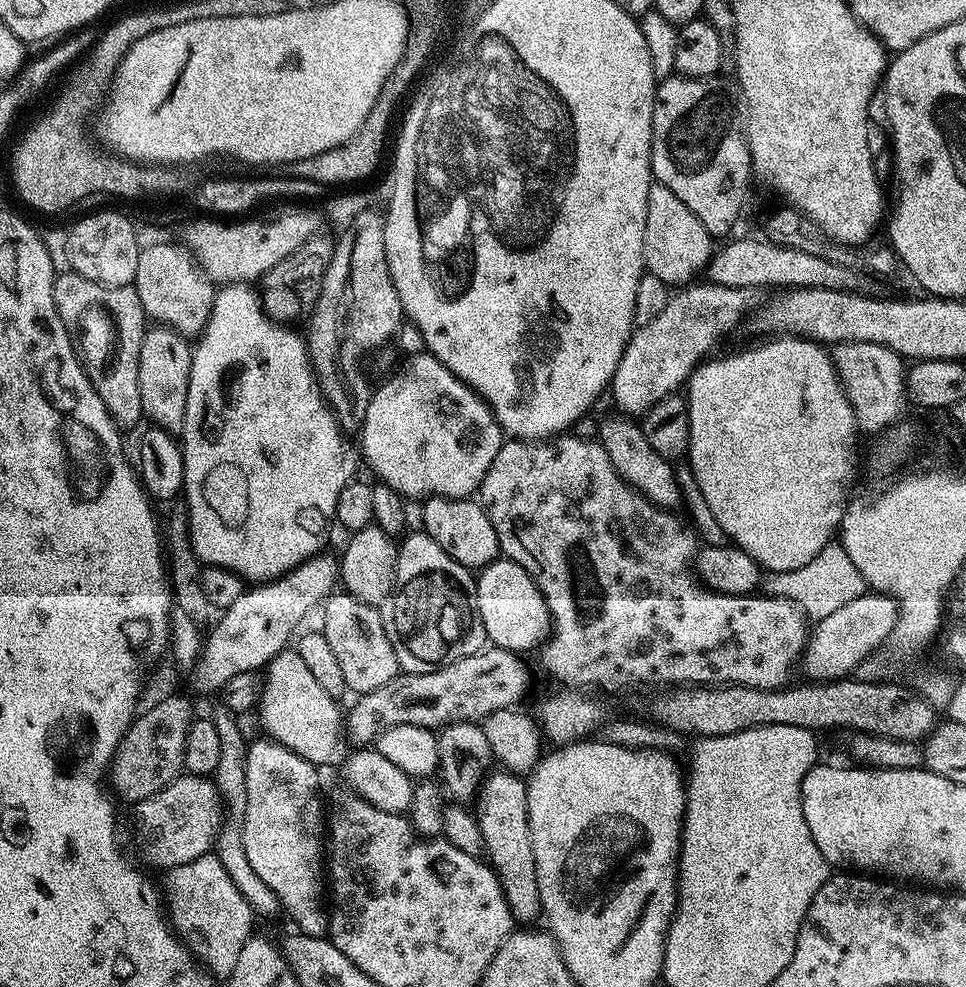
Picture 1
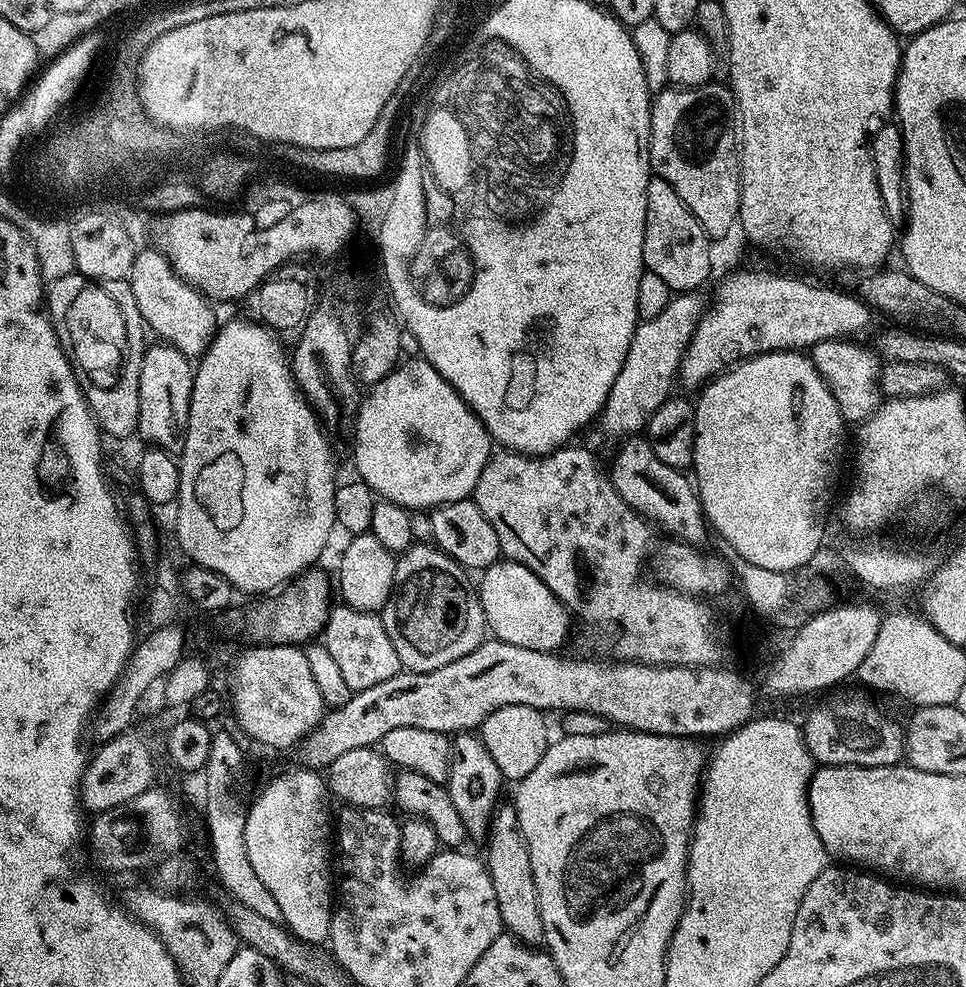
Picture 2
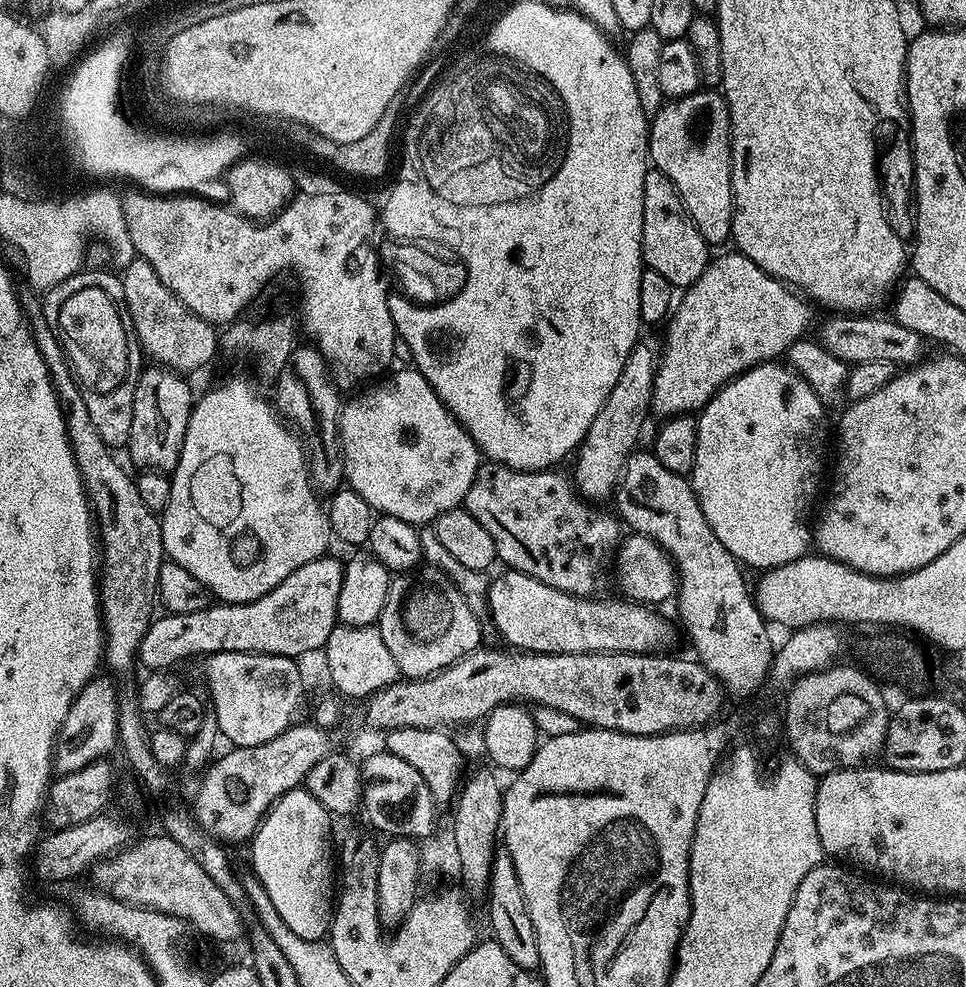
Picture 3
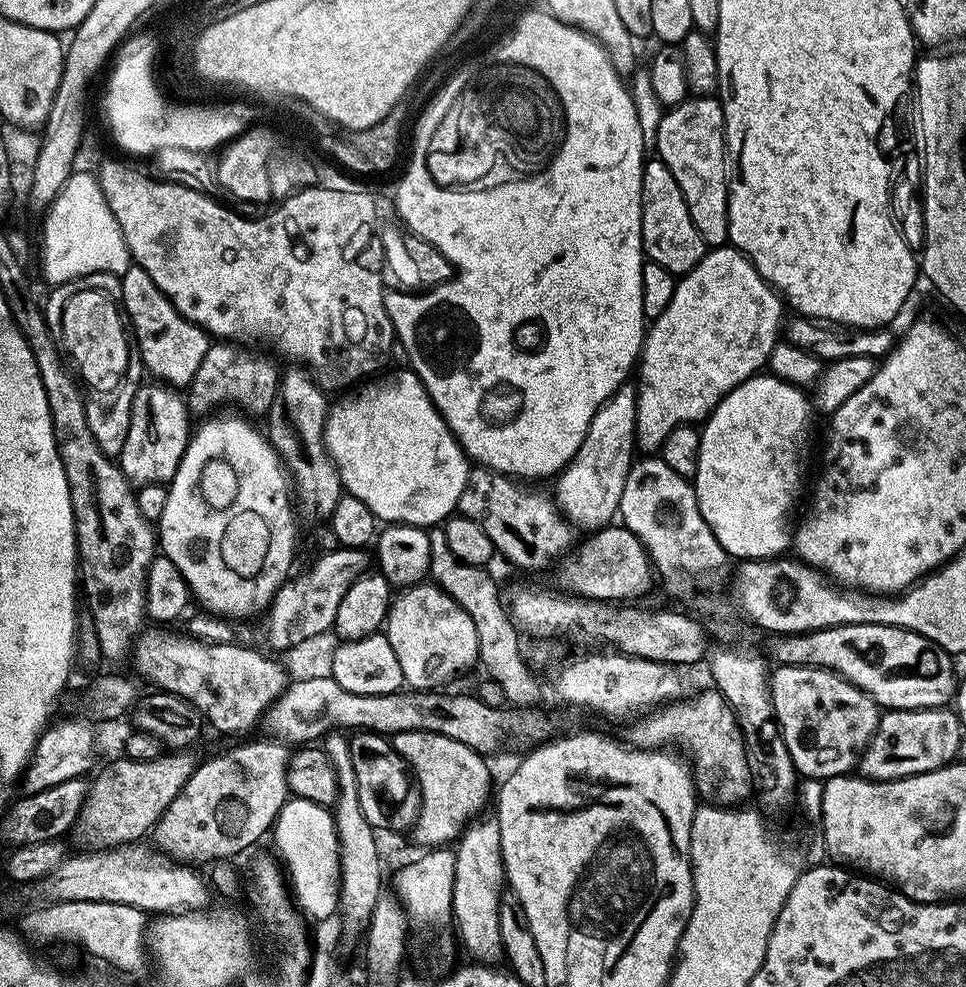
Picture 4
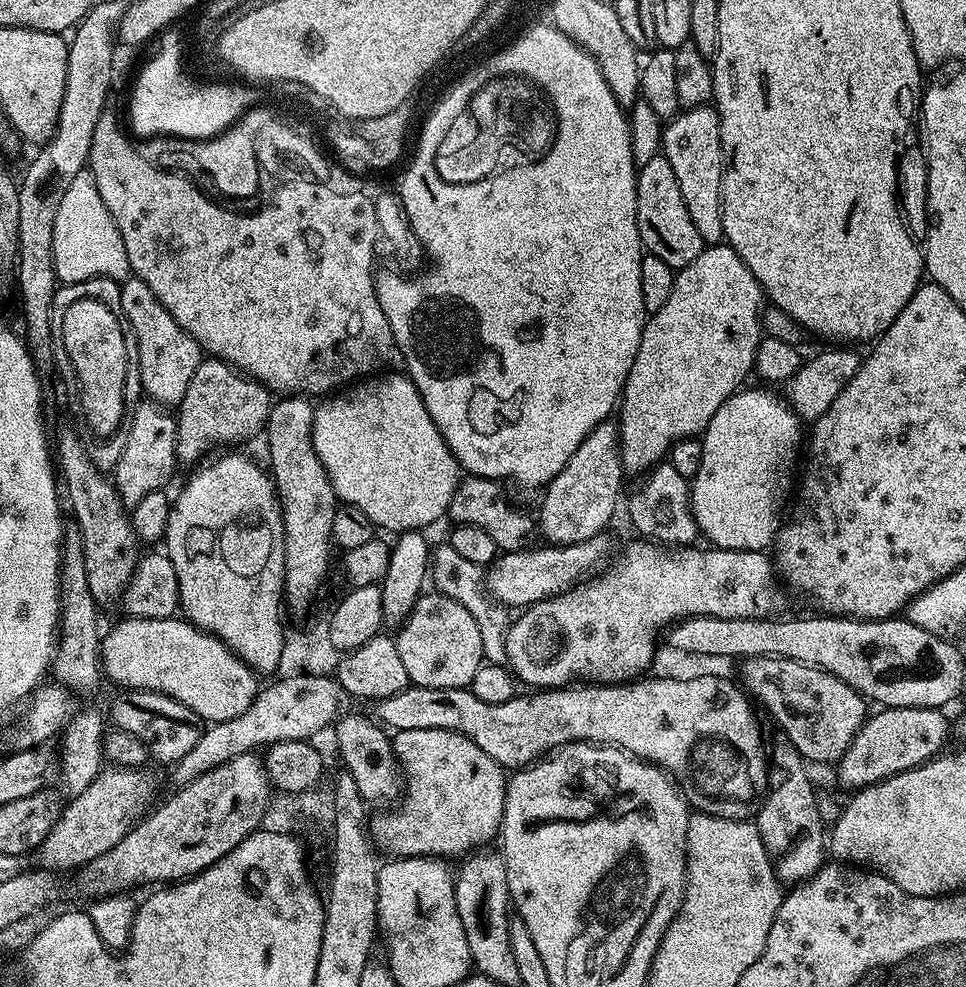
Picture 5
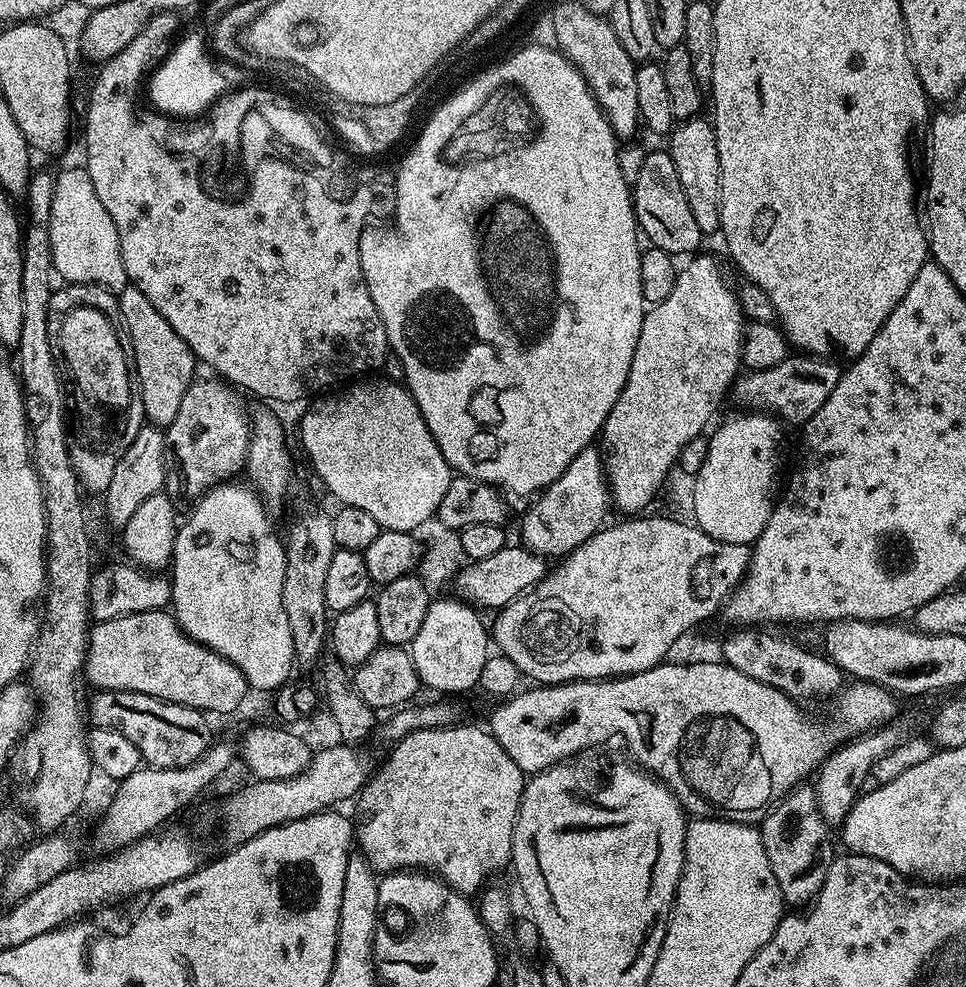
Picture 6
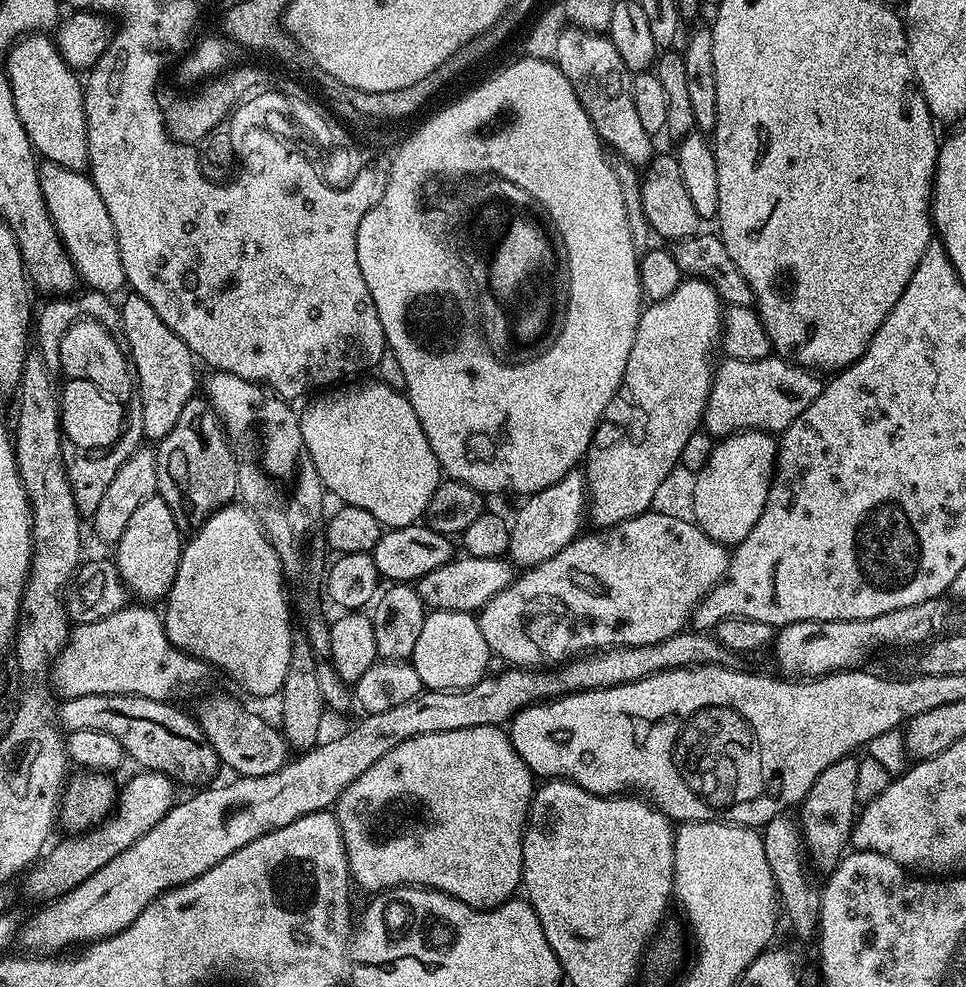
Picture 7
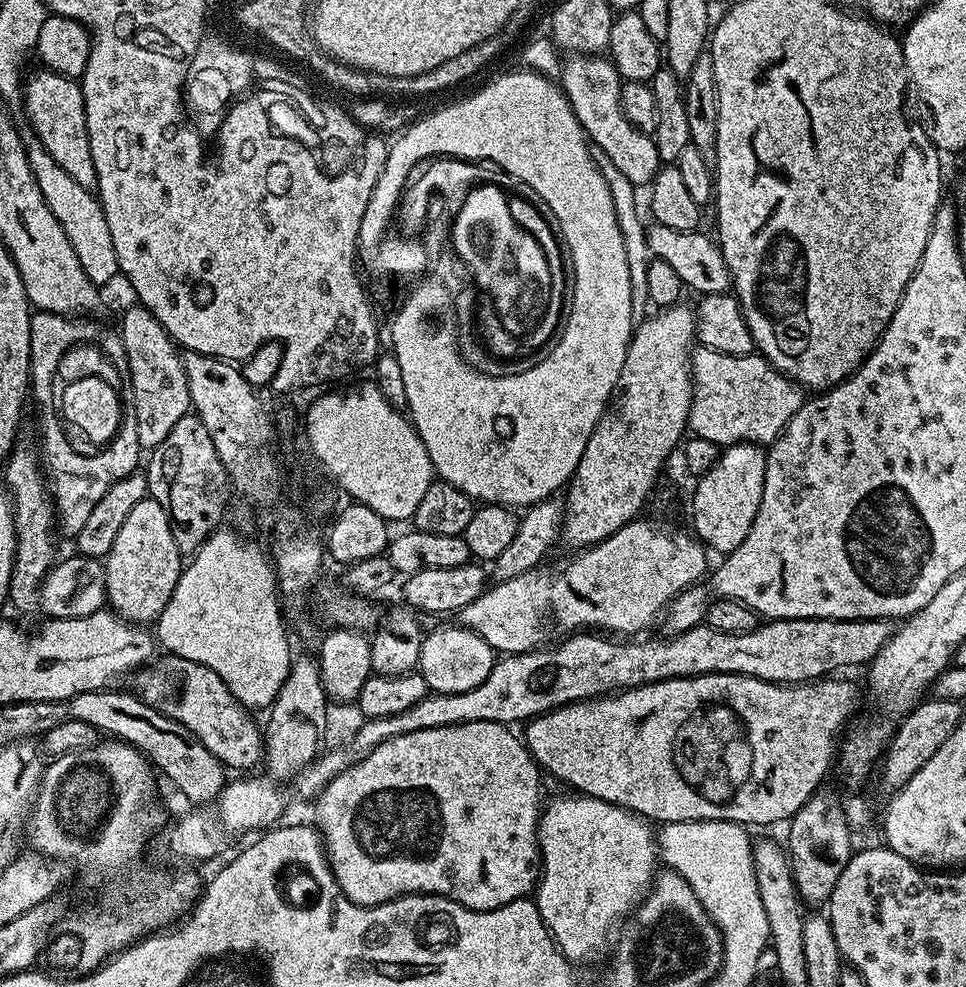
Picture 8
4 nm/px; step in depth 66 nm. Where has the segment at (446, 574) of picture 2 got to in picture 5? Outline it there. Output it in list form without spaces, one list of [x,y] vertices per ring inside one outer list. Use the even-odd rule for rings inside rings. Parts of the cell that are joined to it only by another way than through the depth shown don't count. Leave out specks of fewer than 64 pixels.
[[[439,594],[421,595],[408,619],[398,628],[394,639],[398,654],[402,654],[402,664],[406,666],[409,681],[417,688],[468,688],[481,664],[485,663],[482,636],[478,623],[458,601]]]

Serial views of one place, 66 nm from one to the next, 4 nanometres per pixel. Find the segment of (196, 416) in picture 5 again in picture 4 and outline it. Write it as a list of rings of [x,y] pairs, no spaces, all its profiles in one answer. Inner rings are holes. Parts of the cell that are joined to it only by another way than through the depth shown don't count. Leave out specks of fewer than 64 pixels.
[[[212,342],[186,389],[186,403],[189,413],[204,418],[215,413],[223,404],[237,404],[241,413],[249,417],[267,417],[270,406],[276,397],[276,388],[280,385],[281,369],[276,369],[277,361],[271,355],[255,356],[255,351],[236,342]]]

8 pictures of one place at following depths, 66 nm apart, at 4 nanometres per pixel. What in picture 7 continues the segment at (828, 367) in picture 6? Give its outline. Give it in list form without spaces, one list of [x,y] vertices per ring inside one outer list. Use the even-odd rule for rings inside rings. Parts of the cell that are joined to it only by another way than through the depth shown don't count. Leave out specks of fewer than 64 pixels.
[[[775,354],[764,360],[724,358],[721,361],[714,368],[712,392],[702,421],[703,431],[713,438],[749,430],[783,434],[790,422],[794,422],[794,418],[798,418],[798,414],[802,414],[824,389],[825,381],[815,371],[799,368]]]

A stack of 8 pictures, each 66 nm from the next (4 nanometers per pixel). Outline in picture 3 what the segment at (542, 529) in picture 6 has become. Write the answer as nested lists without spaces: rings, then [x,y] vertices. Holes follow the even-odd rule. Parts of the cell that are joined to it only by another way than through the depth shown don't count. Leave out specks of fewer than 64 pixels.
[[[637,342],[630,358],[626,358],[626,366],[622,366],[622,374],[618,374],[618,382],[614,382],[614,390],[602,402],[602,410],[598,410],[598,418],[590,422],[590,430],[586,434],[584,443],[575,453],[576,476],[575,483],[579,491],[589,501],[604,502],[615,493],[620,477],[624,474],[624,467],[629,456],[637,447],[636,439],[644,428],[644,423],[650,417],[652,406],[652,387],[656,377],[658,363],[657,349],[652,349],[645,342]]]

